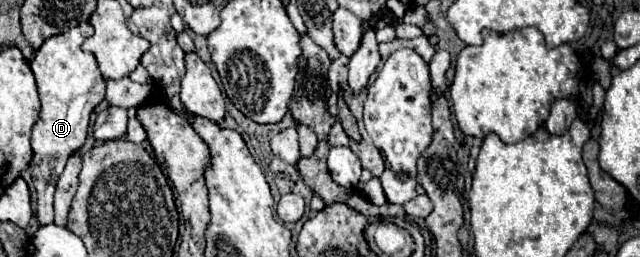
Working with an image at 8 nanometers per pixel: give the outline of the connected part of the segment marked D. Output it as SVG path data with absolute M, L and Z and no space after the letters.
M89 22L81 23L62 35L50 37L36 51L36 57L30 61L32 73L38 83L38 93L42 101L40 117L32 129L32 151L34 157L30 161L30 175L38 193L36 199L36 215L40 225L54 223L54 189L56 181L62 175L66 161L72 153L76 153L88 135L90 113L106 95L106 83L96 67L96 59L92 53L84 53L80 47L84 37L79 30L94 30Z

